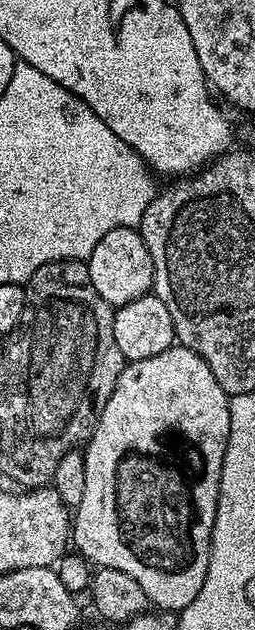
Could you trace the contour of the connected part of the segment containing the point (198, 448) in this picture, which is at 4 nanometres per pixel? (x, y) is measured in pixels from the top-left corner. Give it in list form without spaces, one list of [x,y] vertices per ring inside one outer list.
[[[173,345],[165,352],[157,352],[157,356],[149,356],[149,360],[137,360],[124,365],[121,376],[117,380],[117,388],[113,388],[113,396],[109,396],[109,404],[101,412],[95,425],[95,431],[85,443],[82,451],[85,464],[85,493],[78,506],[73,510],[73,546],[88,562],[96,567],[117,568],[117,572],[126,572],[141,584],[148,603],[163,612],[184,610],[201,592],[201,584],[205,580],[205,572],[209,568],[209,552],[211,551],[211,533],[217,516],[217,500],[221,484],[221,468],[225,460],[225,448],[229,440],[229,420],[231,419],[231,398],[217,384],[213,372],[209,372],[209,364],[197,356],[187,346]]]

